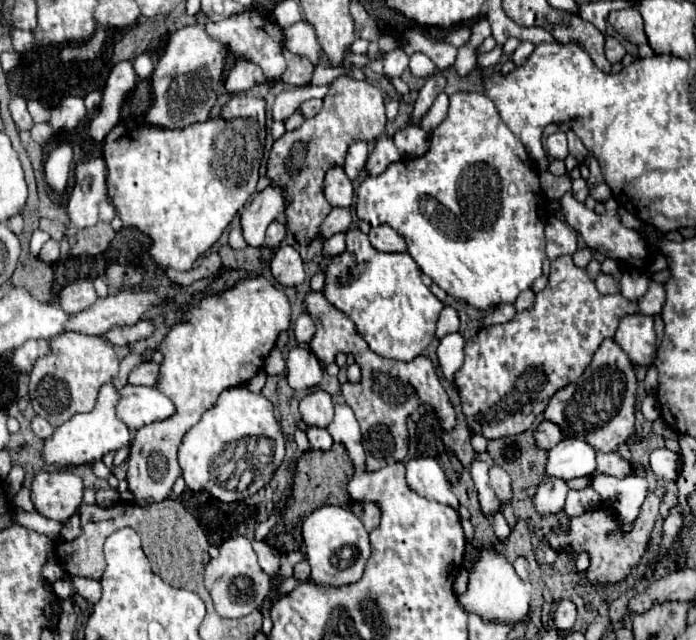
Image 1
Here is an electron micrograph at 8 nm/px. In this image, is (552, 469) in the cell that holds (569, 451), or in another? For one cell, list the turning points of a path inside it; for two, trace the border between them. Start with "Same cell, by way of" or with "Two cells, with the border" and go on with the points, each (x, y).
Same cell, by way of (558, 458)

